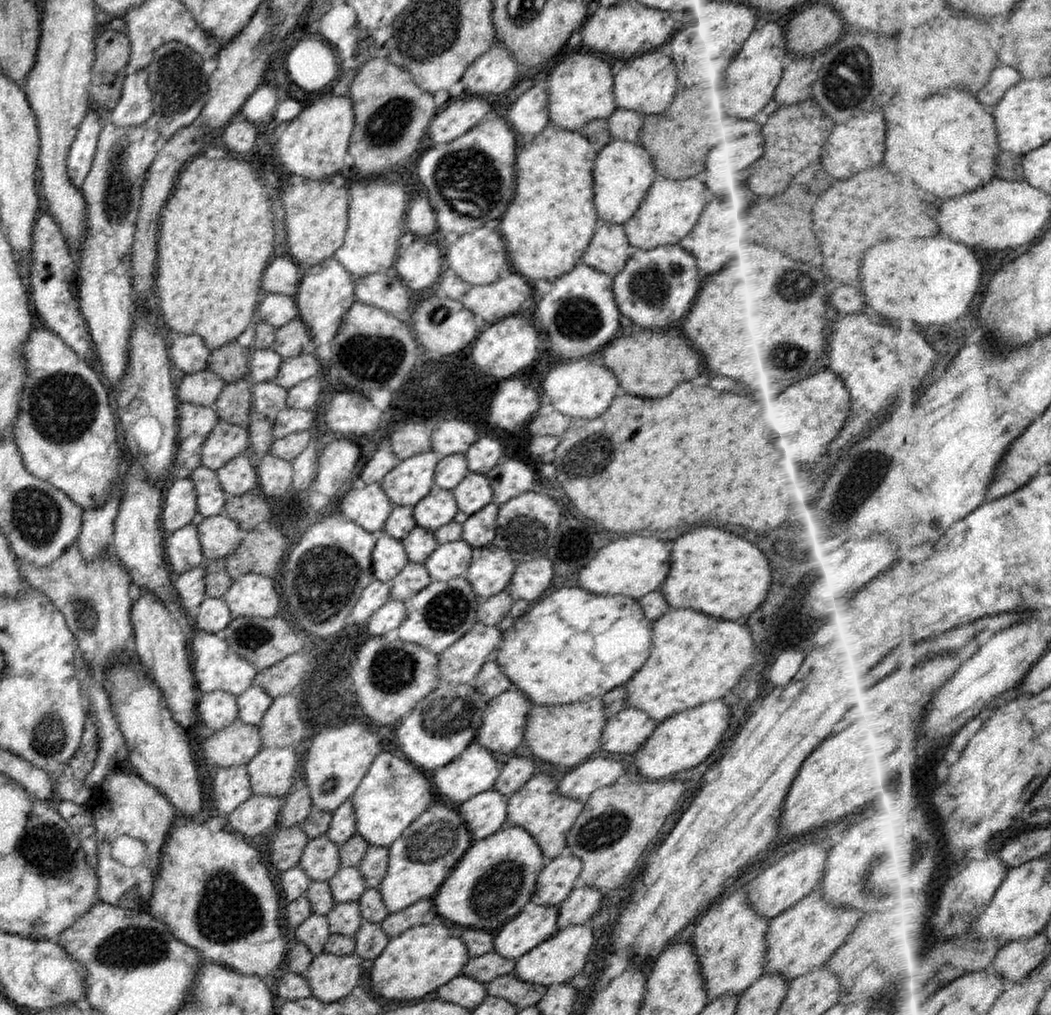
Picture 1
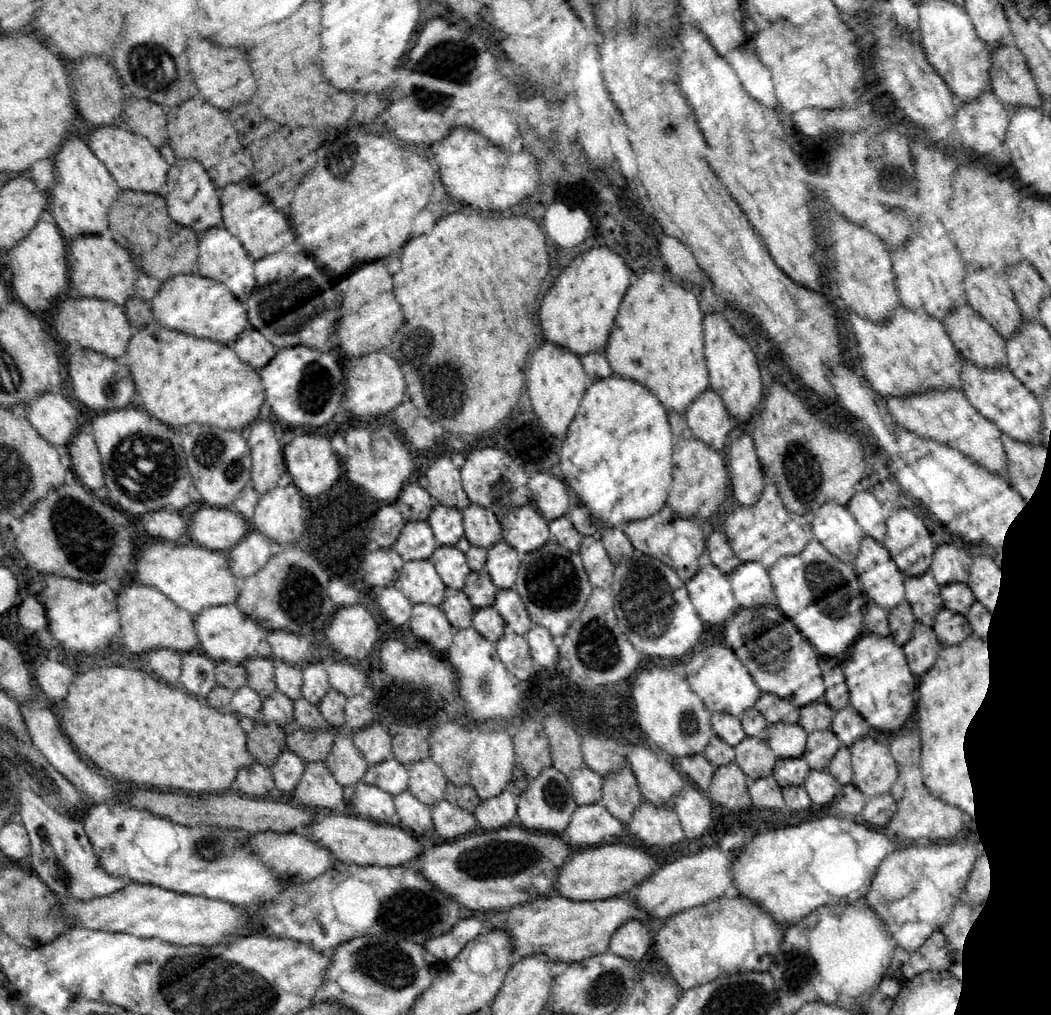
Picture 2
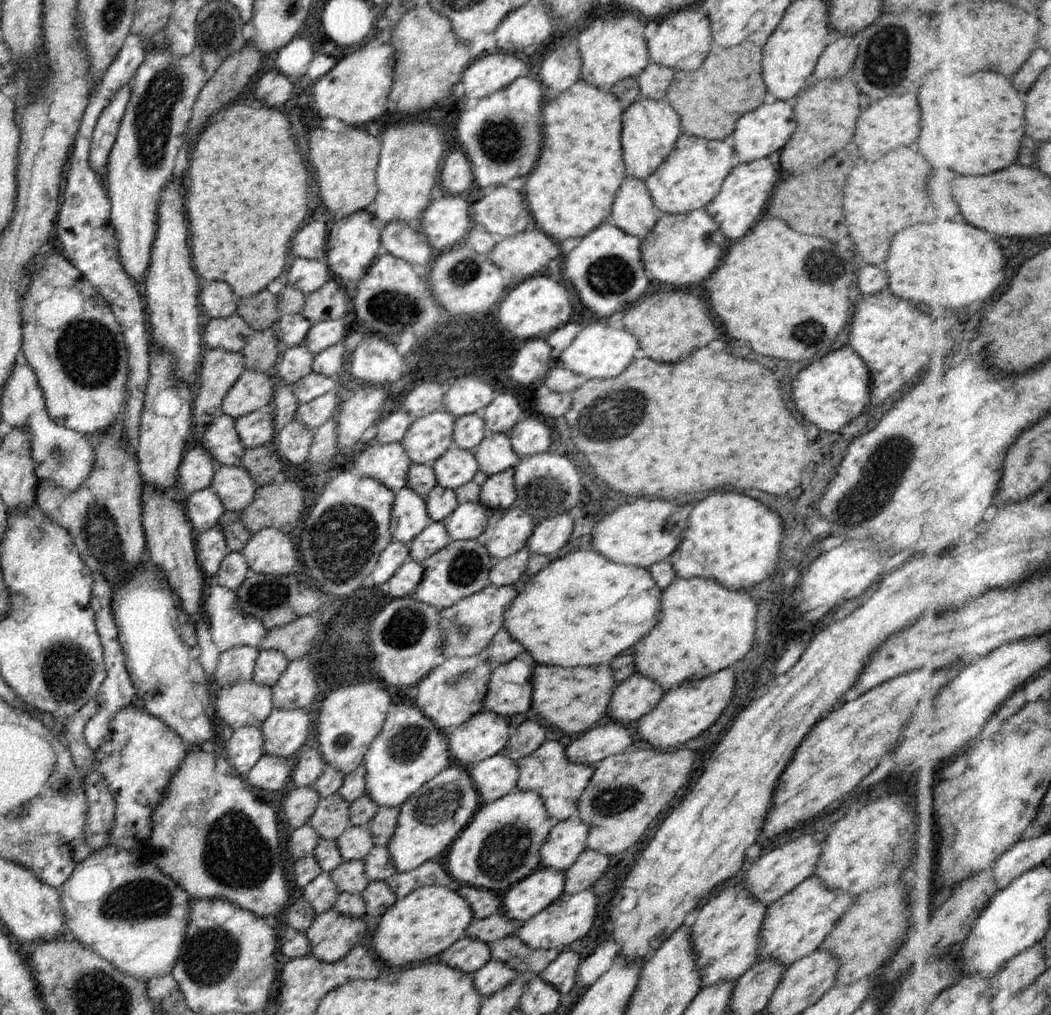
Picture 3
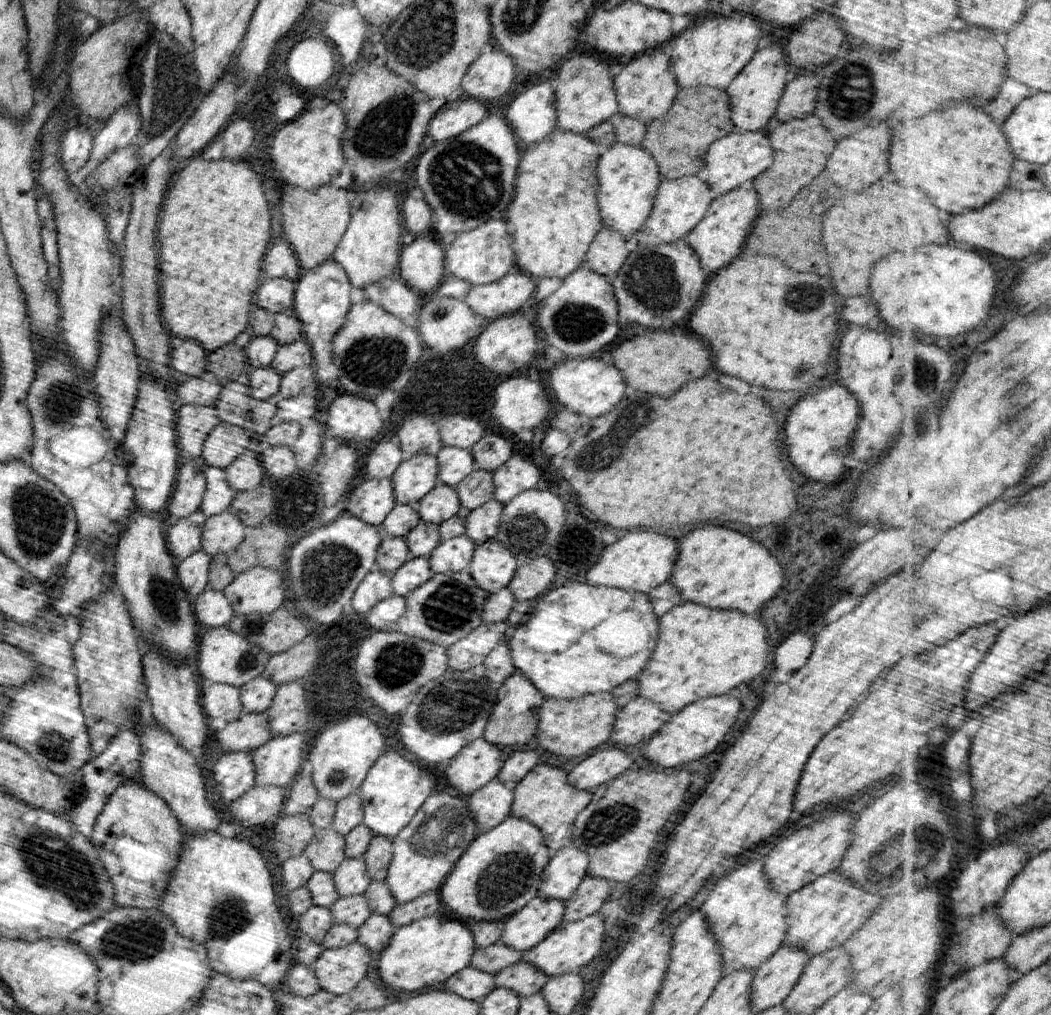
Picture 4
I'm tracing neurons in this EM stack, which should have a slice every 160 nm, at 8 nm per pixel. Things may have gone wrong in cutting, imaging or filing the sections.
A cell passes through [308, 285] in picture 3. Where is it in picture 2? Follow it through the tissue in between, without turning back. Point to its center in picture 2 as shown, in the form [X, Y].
[199, 676]

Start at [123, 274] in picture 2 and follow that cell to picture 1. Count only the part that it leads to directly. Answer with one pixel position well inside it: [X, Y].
[648, 84]

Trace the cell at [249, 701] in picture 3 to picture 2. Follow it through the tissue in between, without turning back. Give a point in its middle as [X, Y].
[620, 791]

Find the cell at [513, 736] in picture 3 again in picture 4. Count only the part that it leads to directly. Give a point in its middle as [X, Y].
[516, 766]

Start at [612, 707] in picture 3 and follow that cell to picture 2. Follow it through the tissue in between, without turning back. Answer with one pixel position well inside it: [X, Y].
[710, 421]

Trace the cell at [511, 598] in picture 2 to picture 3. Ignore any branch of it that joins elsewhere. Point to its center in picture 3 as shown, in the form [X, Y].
[434, 538]

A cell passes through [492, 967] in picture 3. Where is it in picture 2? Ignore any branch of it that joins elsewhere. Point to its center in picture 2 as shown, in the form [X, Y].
[951, 629]

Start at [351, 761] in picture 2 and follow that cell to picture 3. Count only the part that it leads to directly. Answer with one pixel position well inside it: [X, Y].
[254, 390]

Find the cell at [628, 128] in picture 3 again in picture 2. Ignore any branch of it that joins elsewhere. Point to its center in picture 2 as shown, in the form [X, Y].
[195, 305]

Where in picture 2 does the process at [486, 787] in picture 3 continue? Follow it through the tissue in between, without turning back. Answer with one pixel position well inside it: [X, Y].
[751, 582]

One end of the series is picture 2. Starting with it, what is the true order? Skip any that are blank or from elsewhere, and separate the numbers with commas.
2, 4, 1, 3

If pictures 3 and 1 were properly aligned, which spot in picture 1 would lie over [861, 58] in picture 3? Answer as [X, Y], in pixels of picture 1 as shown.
[822, 73]

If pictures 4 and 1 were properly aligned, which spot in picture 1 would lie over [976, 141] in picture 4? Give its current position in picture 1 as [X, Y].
[974, 134]

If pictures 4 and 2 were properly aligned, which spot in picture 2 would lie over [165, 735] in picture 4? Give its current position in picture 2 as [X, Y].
[605, 893]

